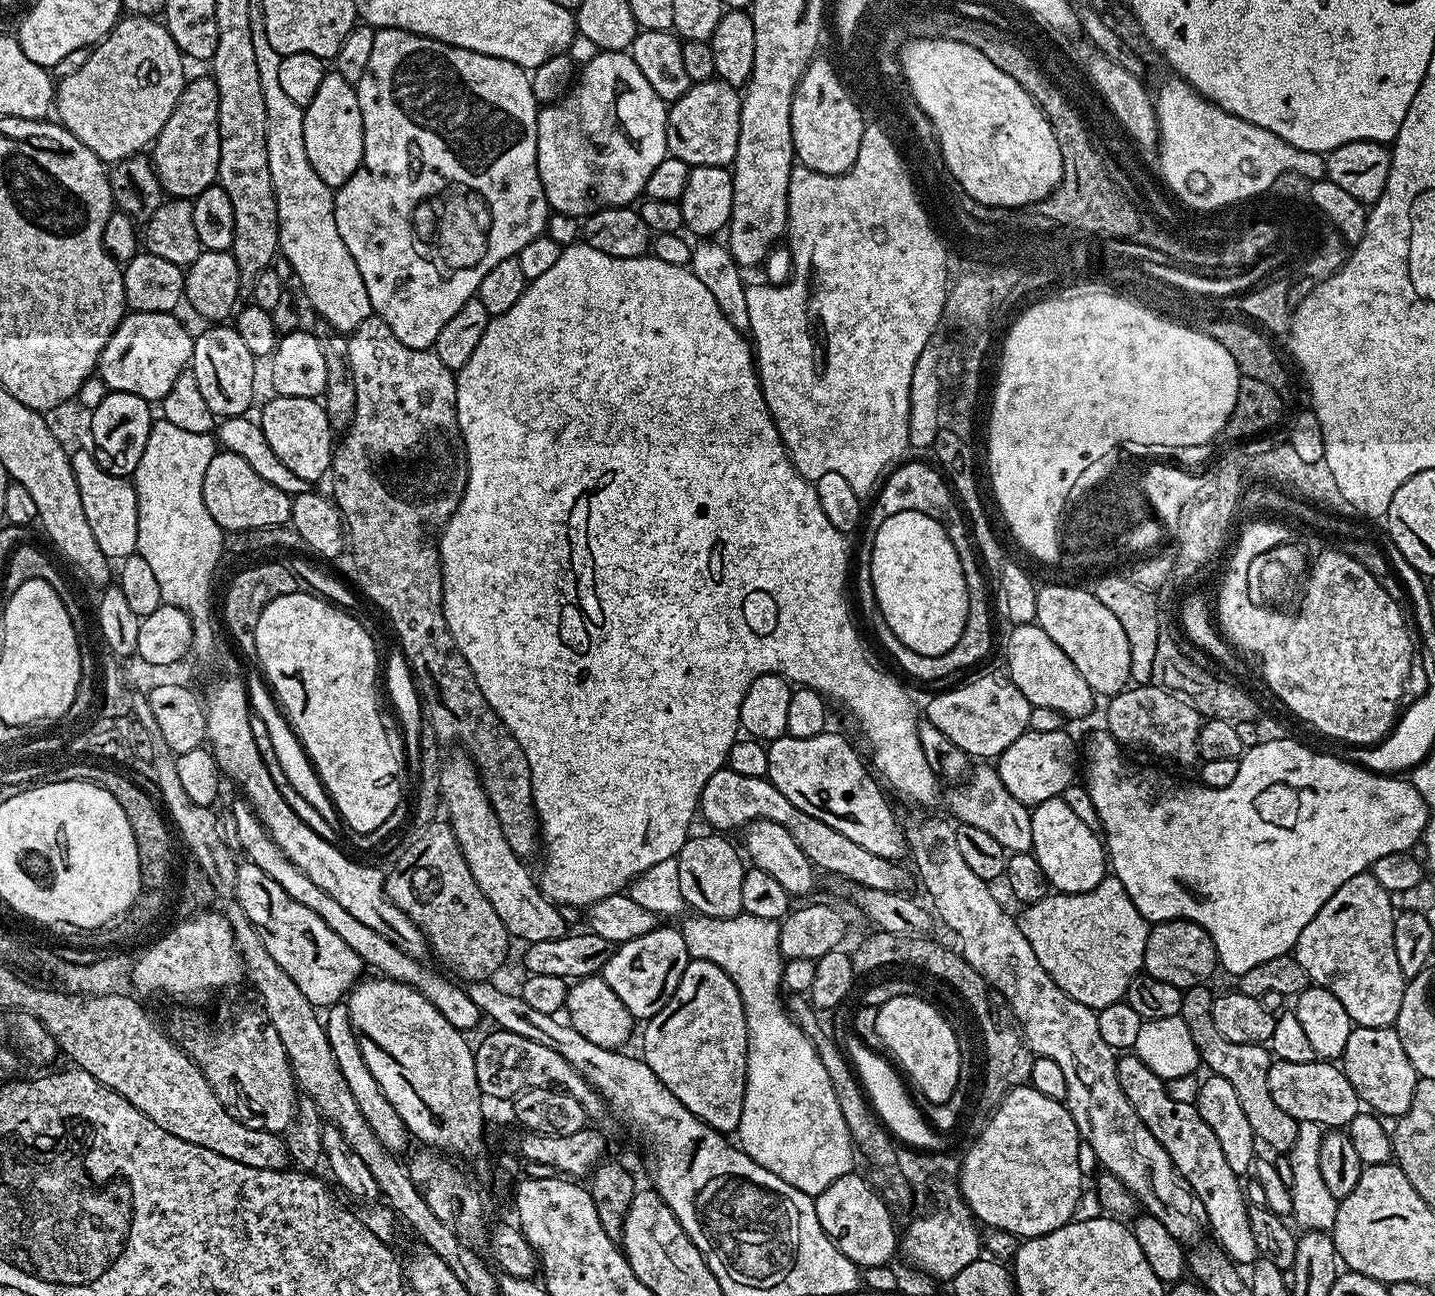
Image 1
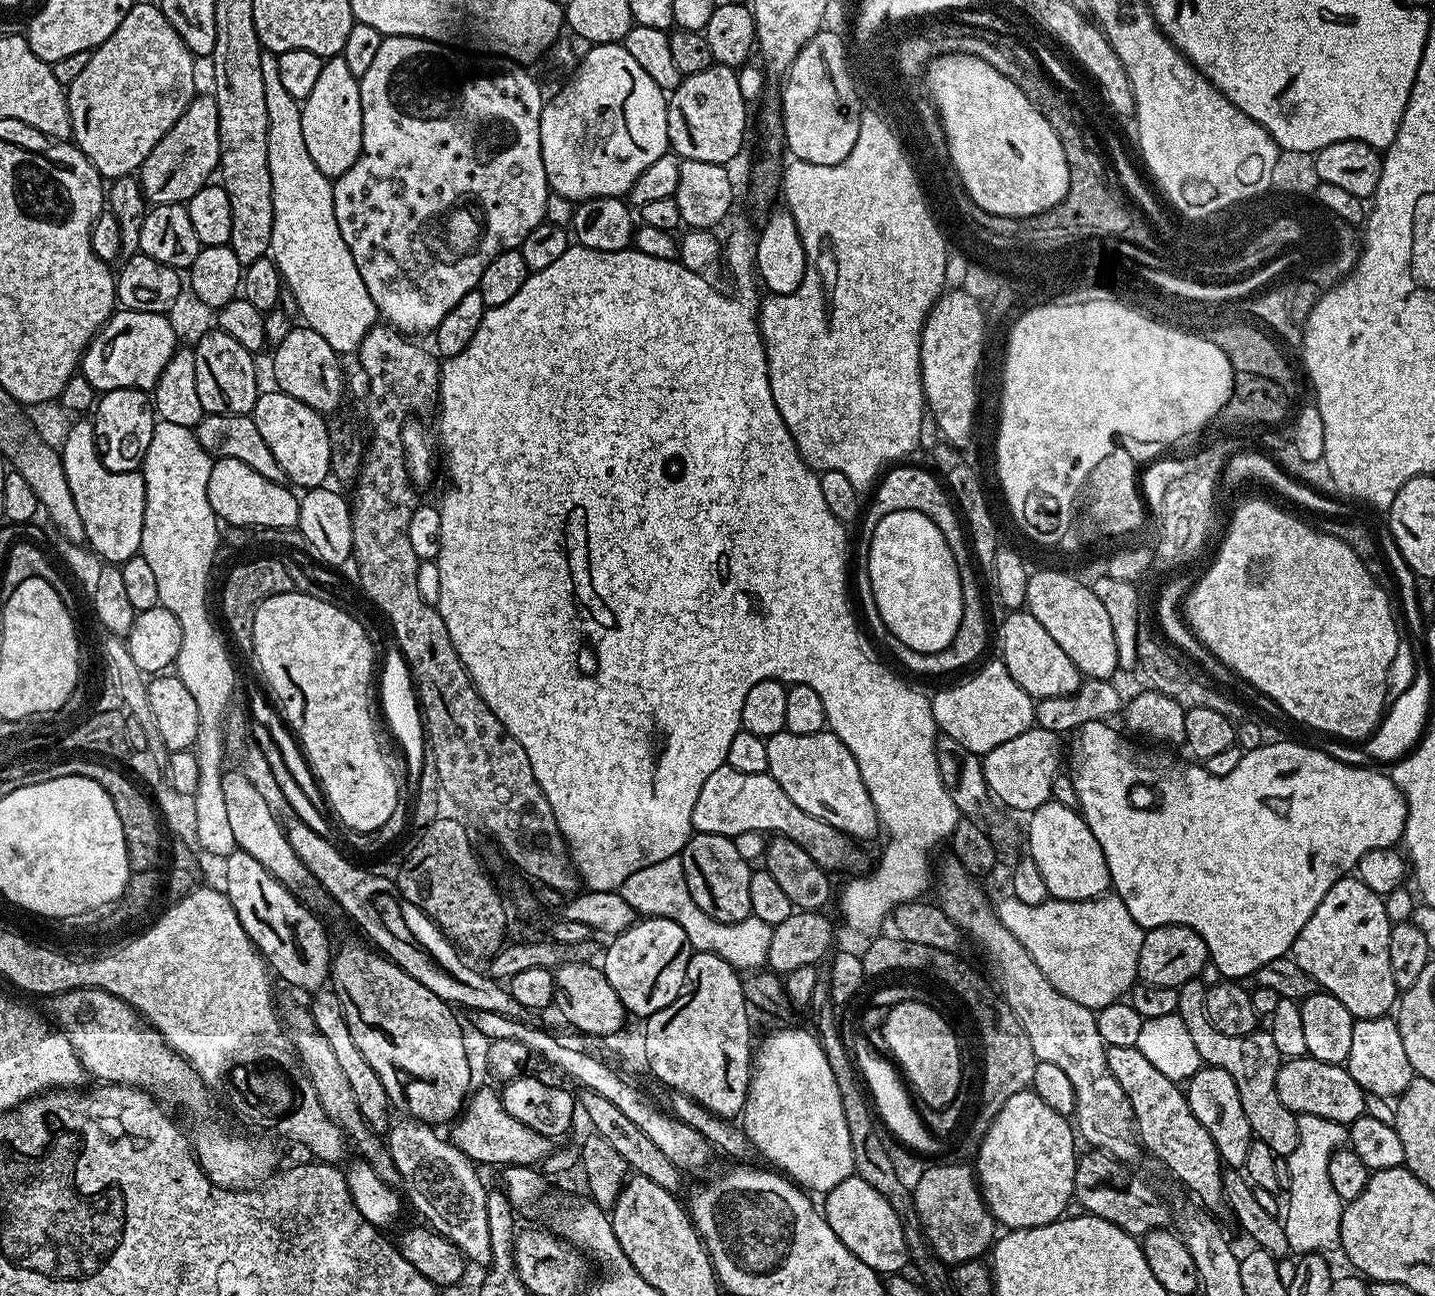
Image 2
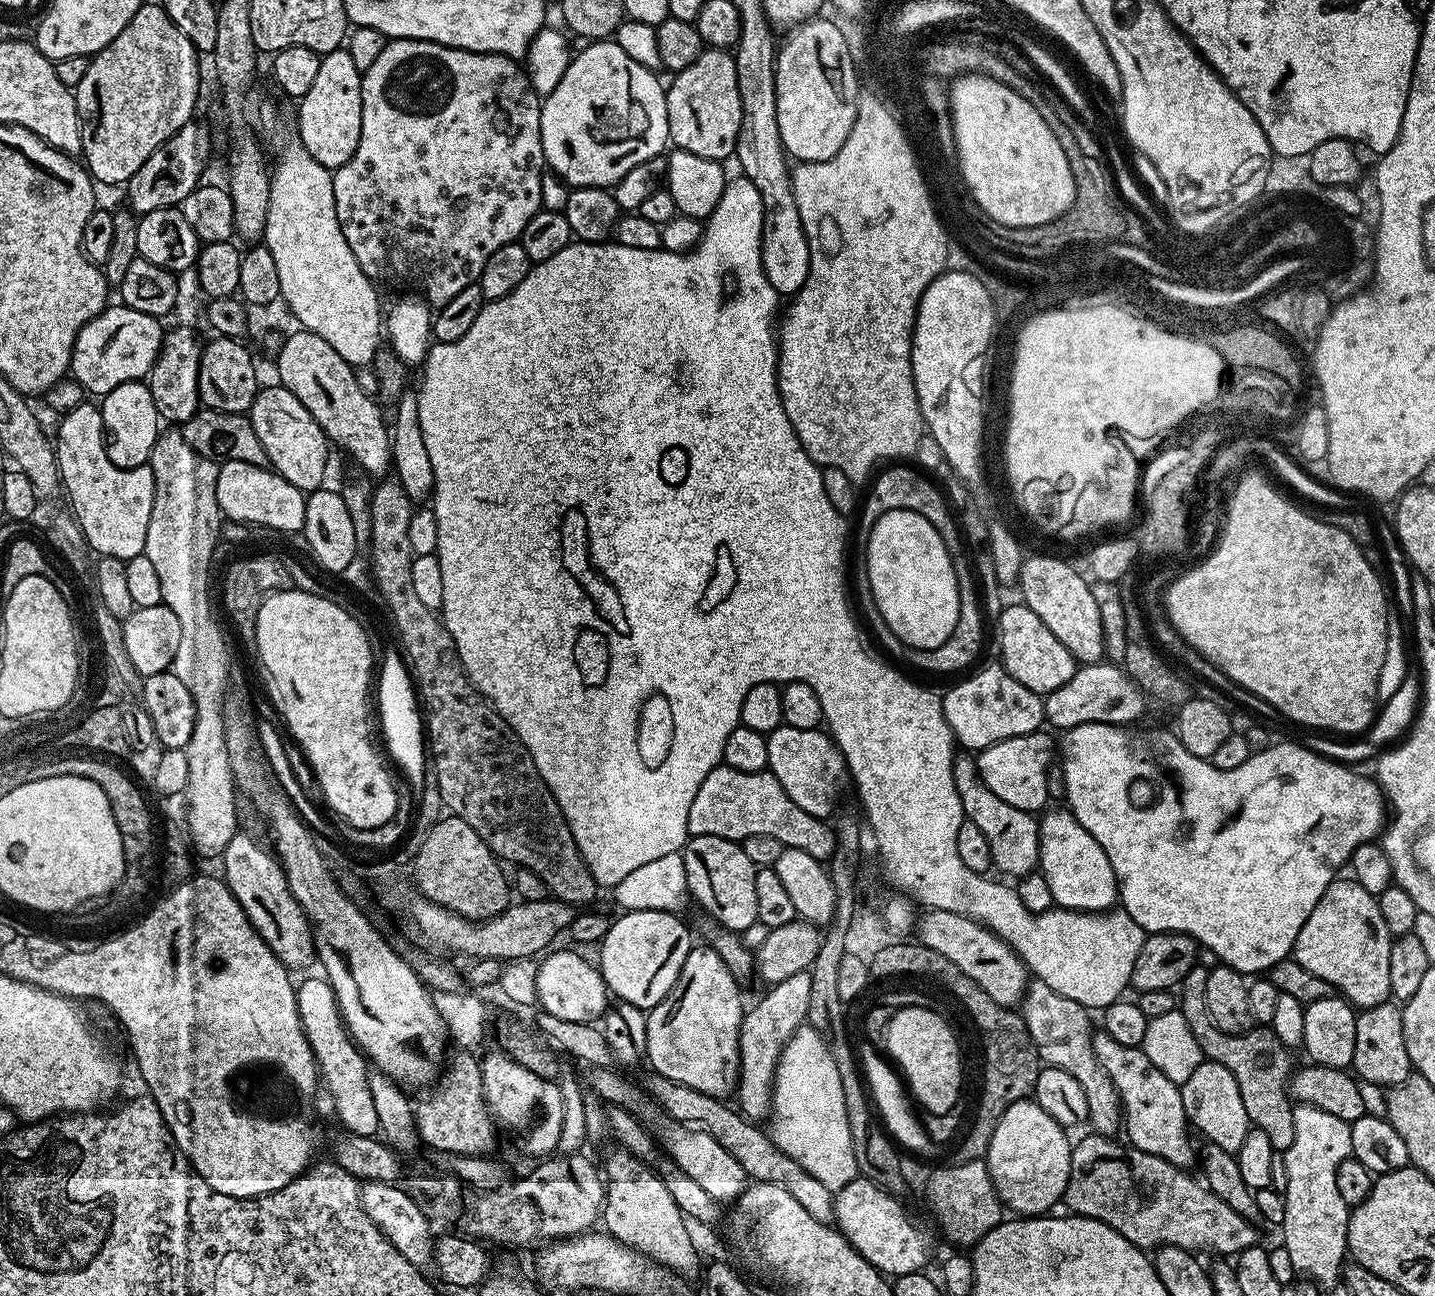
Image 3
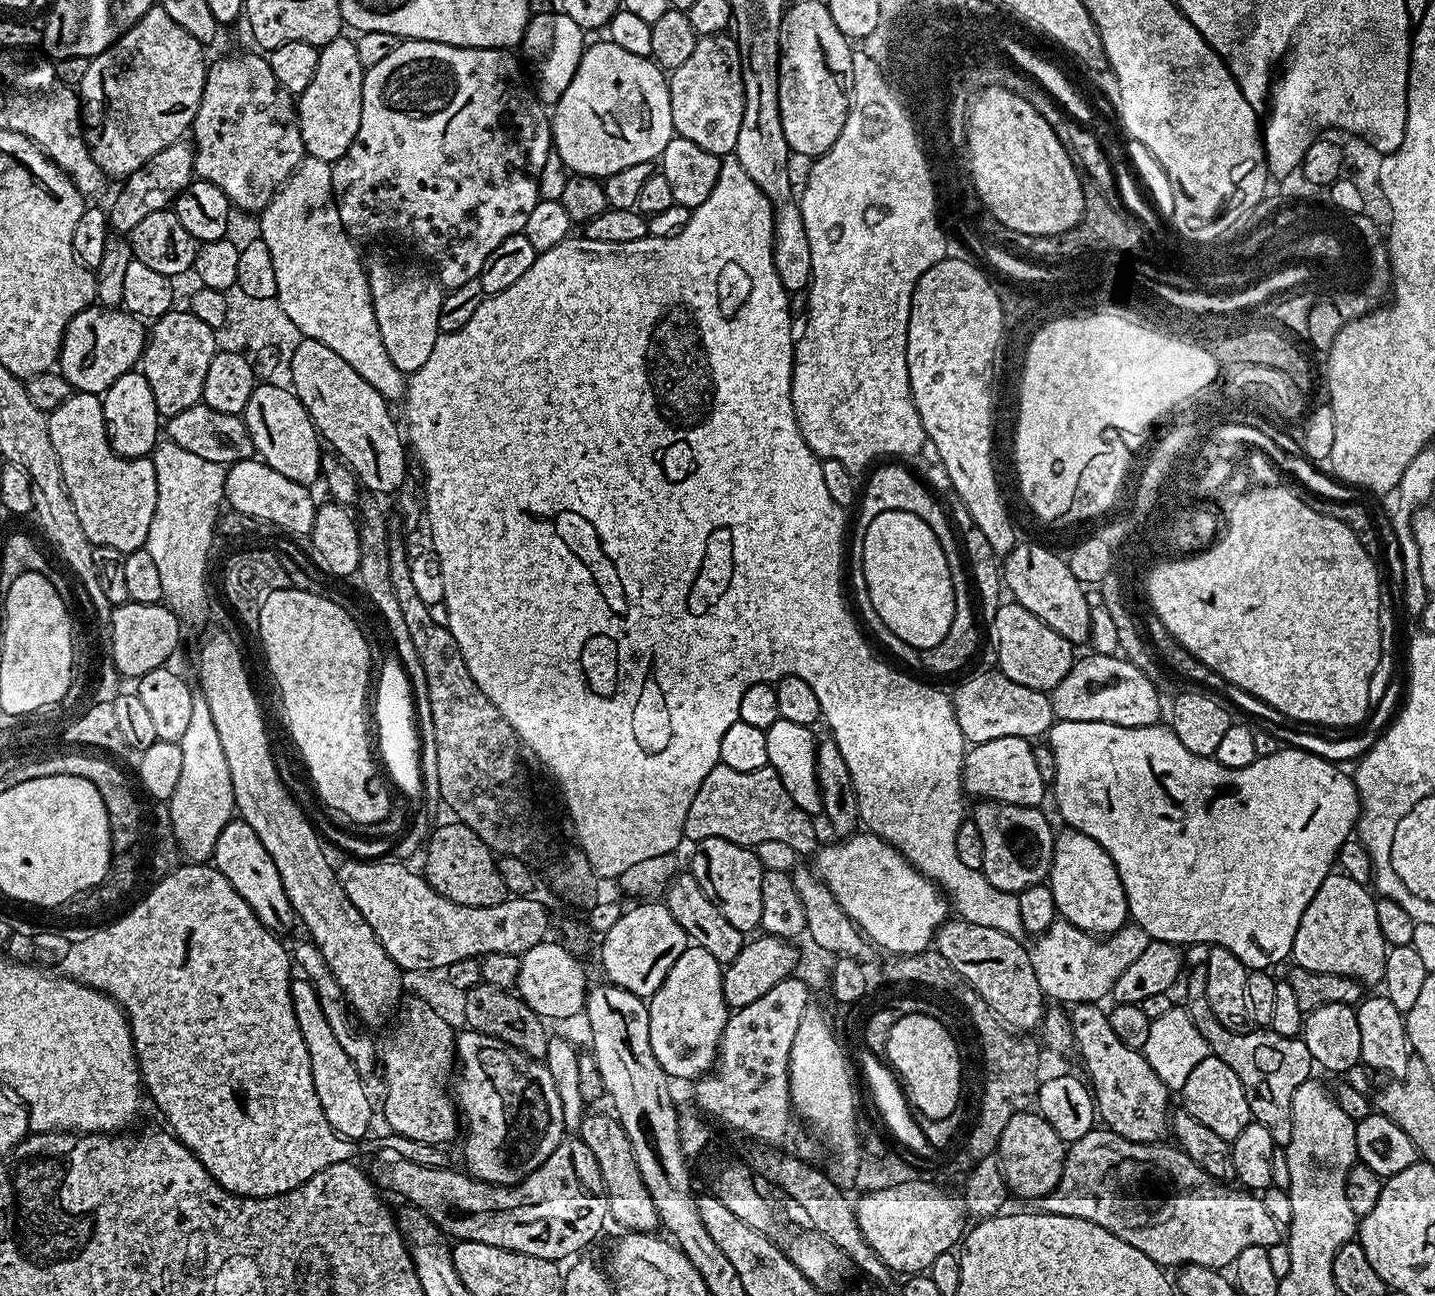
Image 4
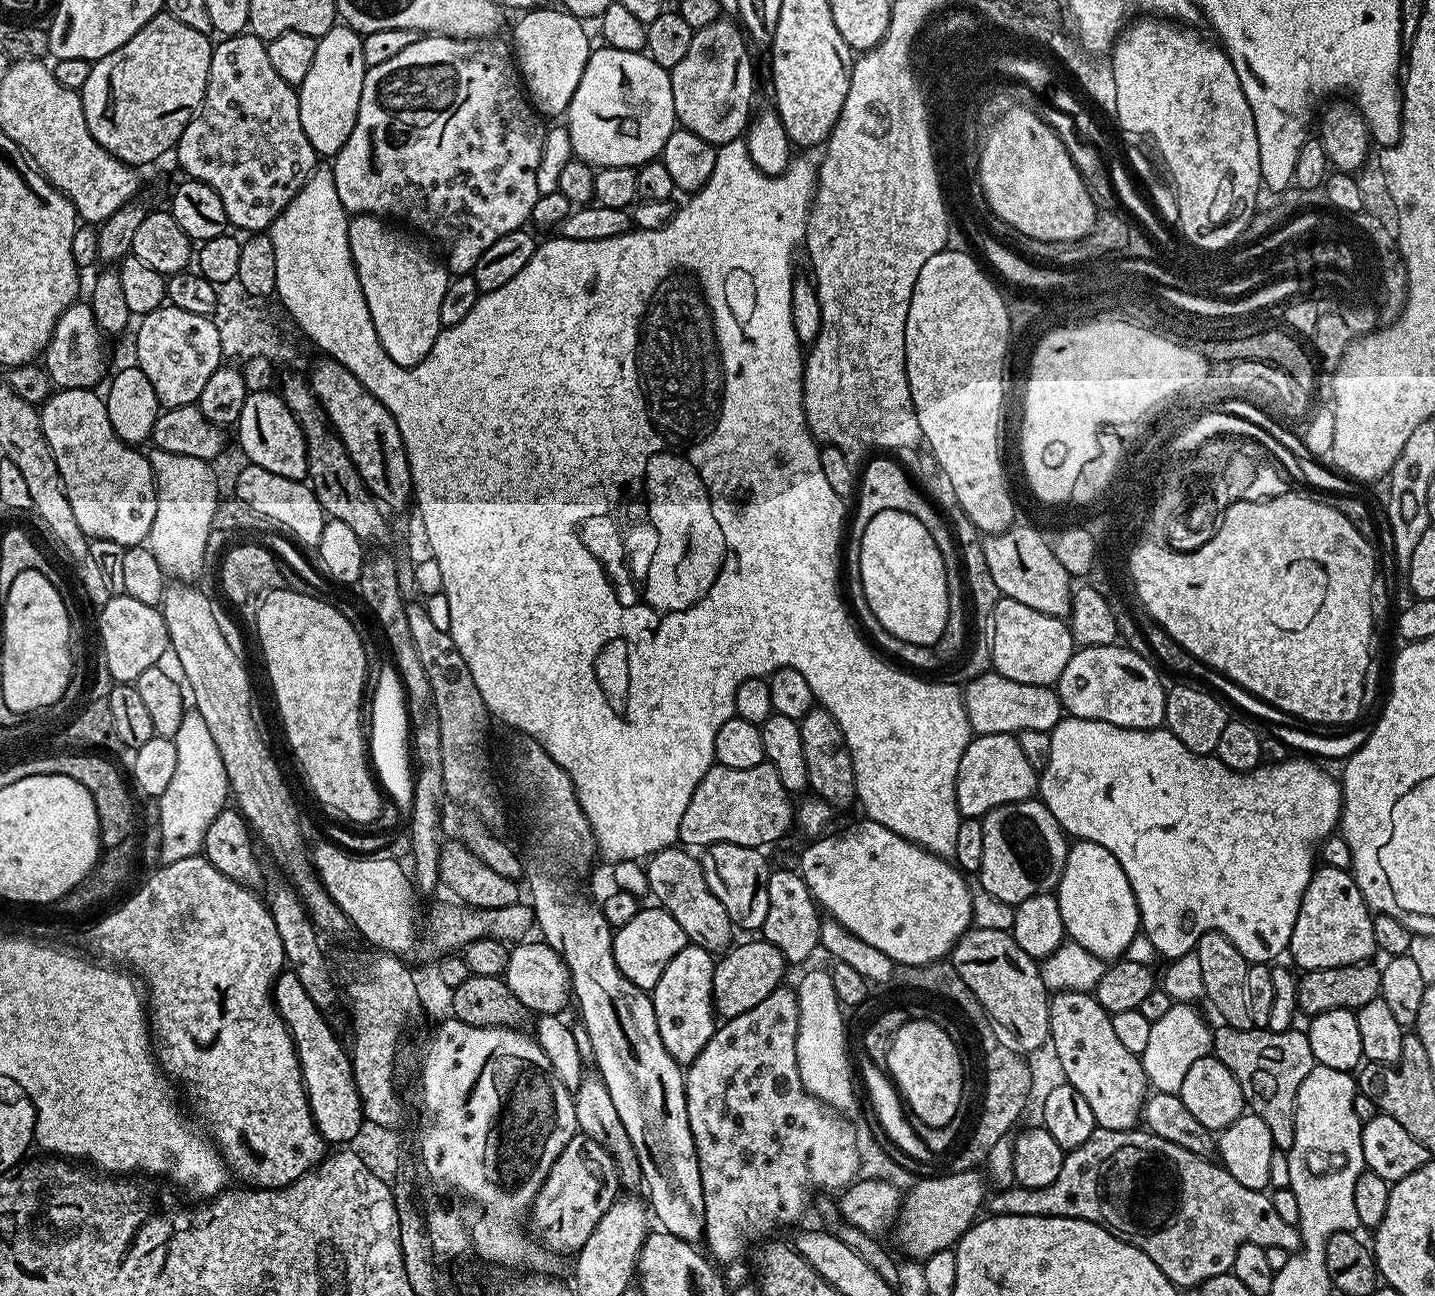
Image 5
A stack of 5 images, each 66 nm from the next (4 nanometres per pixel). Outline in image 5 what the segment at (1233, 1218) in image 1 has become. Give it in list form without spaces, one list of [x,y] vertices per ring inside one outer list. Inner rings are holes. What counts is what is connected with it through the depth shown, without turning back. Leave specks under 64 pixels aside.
[[[1052,992],[1049,999],[1049,1037],[1054,1040],[1058,1050],[1058,1061],[1065,1070],[1065,1078],[1094,1113],[1097,1128],[1106,1130],[1133,1130],[1141,1123],[1142,1113],[1146,1108],[1146,1091],[1148,1079],[1139,1055],[1126,1050],[1114,1034],[1112,1018],[1095,998],[1092,992]]]

